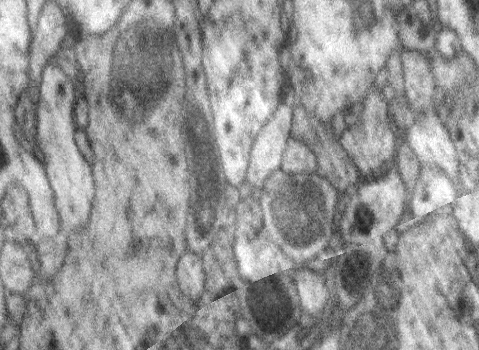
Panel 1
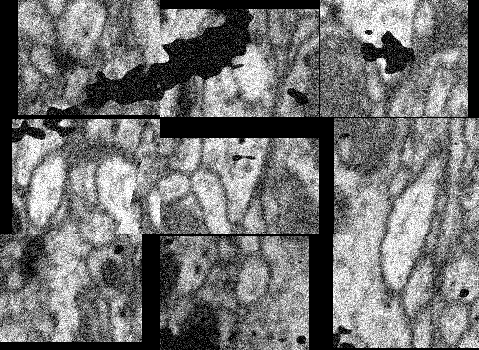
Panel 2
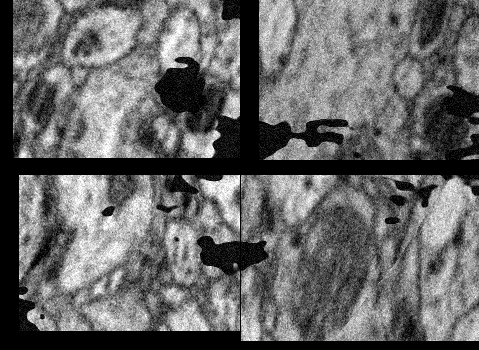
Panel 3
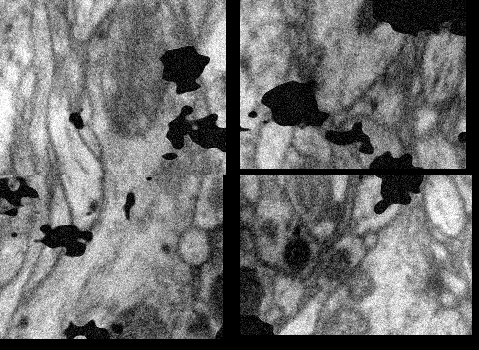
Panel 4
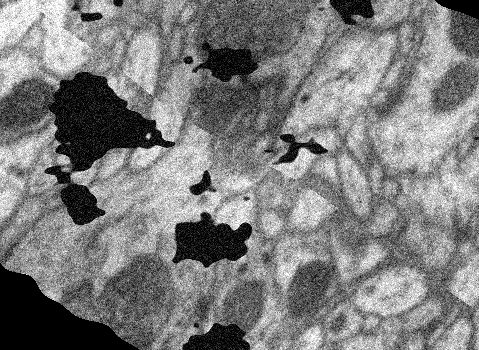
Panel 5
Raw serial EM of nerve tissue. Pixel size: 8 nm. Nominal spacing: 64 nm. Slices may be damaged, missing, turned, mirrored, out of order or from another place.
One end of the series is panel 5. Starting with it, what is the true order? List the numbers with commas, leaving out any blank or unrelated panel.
5, 2, 4, 3, 1

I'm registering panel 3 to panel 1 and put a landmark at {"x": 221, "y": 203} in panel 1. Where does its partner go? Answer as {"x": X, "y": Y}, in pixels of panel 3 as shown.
{"x": 446, "y": 19}

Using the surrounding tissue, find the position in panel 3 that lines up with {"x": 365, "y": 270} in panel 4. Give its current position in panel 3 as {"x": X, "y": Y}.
{"x": 70, "y": 110}

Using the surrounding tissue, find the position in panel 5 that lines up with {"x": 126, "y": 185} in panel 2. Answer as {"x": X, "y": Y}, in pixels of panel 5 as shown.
{"x": 402, "y": 284}

